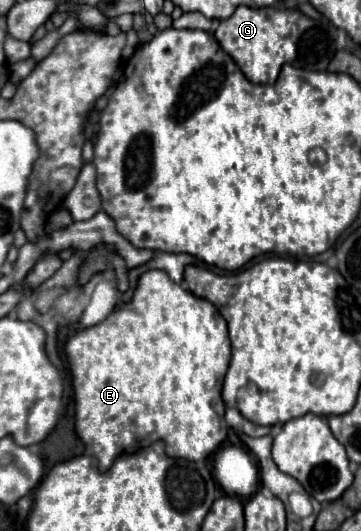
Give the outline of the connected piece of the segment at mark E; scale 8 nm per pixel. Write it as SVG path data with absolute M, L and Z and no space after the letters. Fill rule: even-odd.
M148 270L138 278L138 286L134 290L134 296L130 302L116 308L104 322L88 326L78 330L68 342L64 344L64 352L68 356L70 372L72 372L72 386L74 386L74 400L76 400L76 432L85 445L85 453L94 456L98 461L98 470L106 472L114 458L122 452L132 452L138 448L144 448L156 440L164 440L166 454L172 458L186 458L186 460L204 460L208 454L212 454L222 440L226 438L226 422L224 422L224 402L220 396L222 382L230 364L230 338L226 320L220 316L216 306L204 298L196 298L192 292L184 290L180 284L172 282L164 270Z

